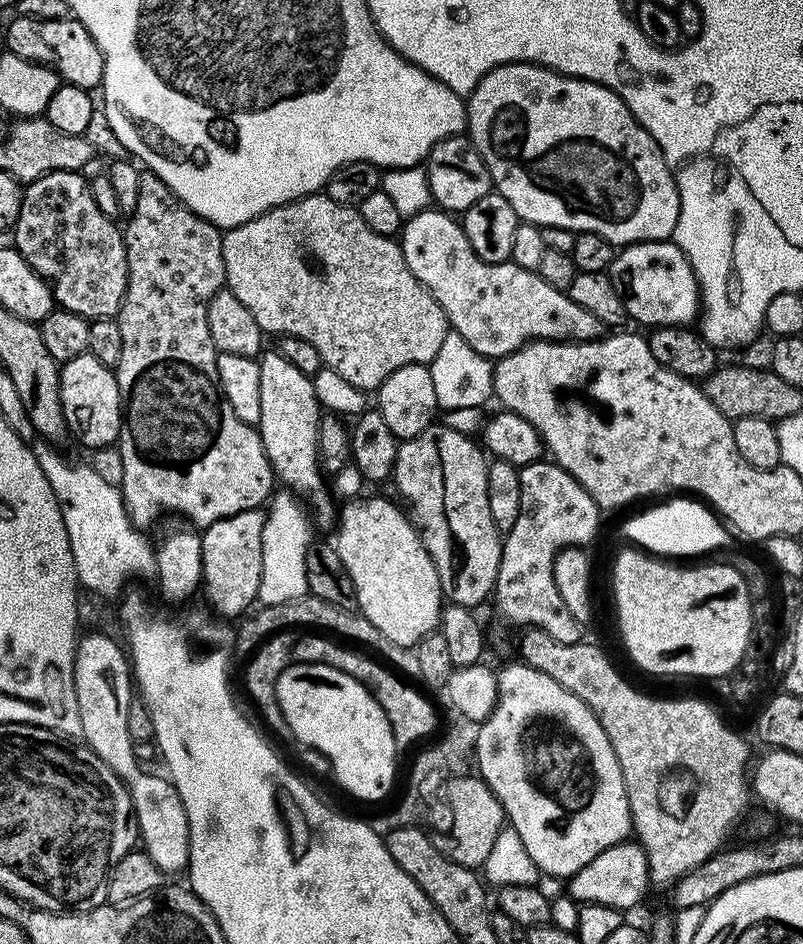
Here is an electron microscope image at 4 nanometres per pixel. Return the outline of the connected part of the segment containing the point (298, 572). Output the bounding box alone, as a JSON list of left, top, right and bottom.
[257,489,312,605]

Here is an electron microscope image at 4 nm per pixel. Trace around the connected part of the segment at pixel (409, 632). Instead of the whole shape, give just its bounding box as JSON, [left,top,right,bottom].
[334,499,442,645]

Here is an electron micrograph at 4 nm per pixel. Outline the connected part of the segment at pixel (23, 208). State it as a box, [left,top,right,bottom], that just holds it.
[14,172,128,322]

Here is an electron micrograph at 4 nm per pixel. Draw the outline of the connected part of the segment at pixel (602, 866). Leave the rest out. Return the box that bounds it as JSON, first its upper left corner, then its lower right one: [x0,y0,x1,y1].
[566,842,650,910]

